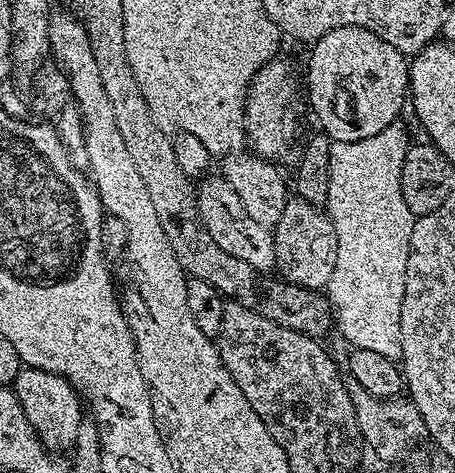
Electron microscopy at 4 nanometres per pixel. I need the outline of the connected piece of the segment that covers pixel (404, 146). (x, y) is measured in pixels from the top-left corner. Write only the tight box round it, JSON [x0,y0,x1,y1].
[324,122,416,361]

